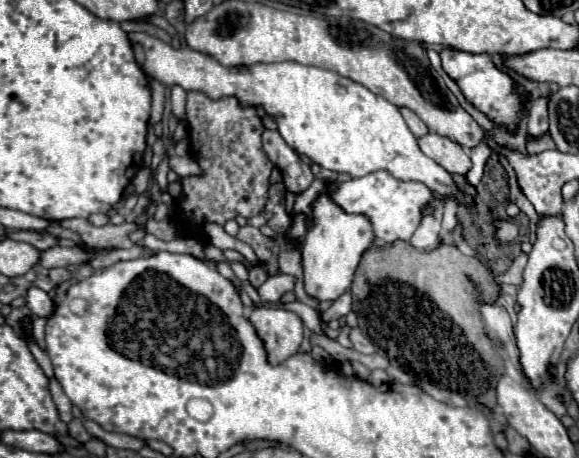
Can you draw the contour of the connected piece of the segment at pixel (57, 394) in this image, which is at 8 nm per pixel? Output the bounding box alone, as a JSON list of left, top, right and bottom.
[49,377,73,423]

